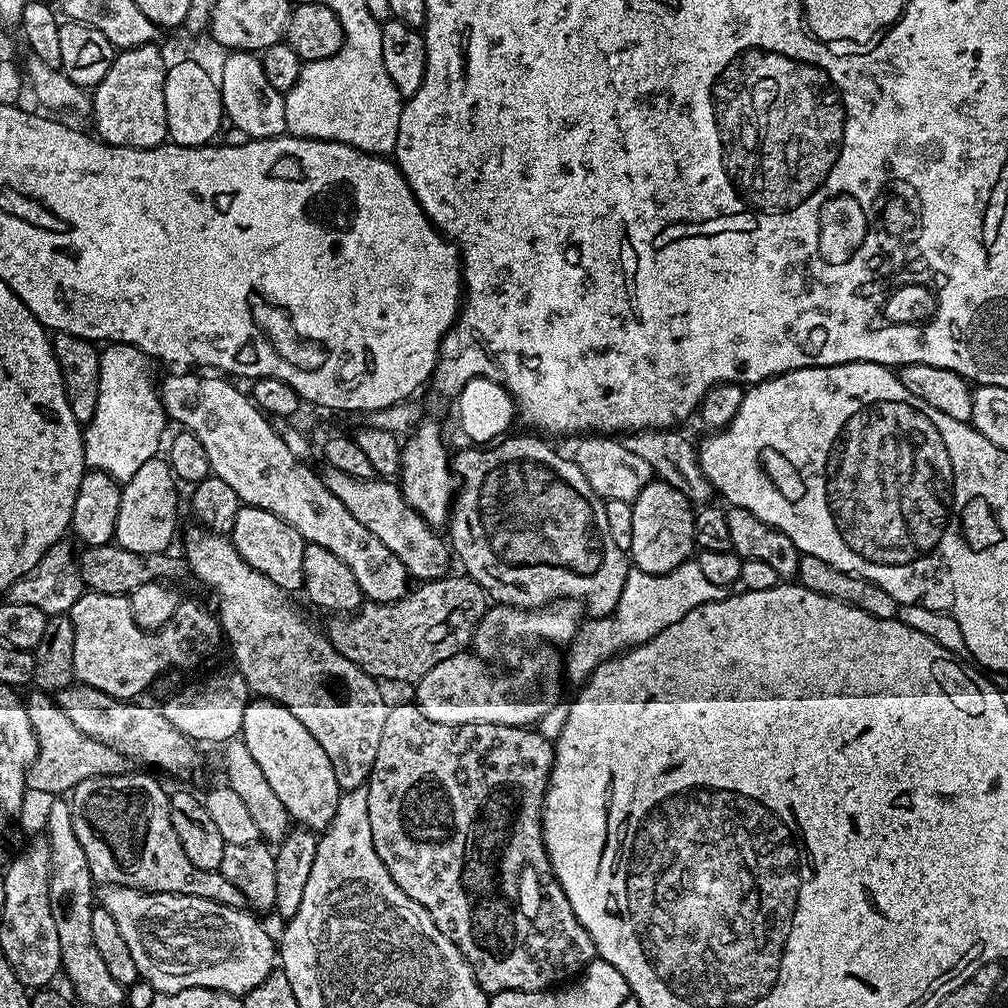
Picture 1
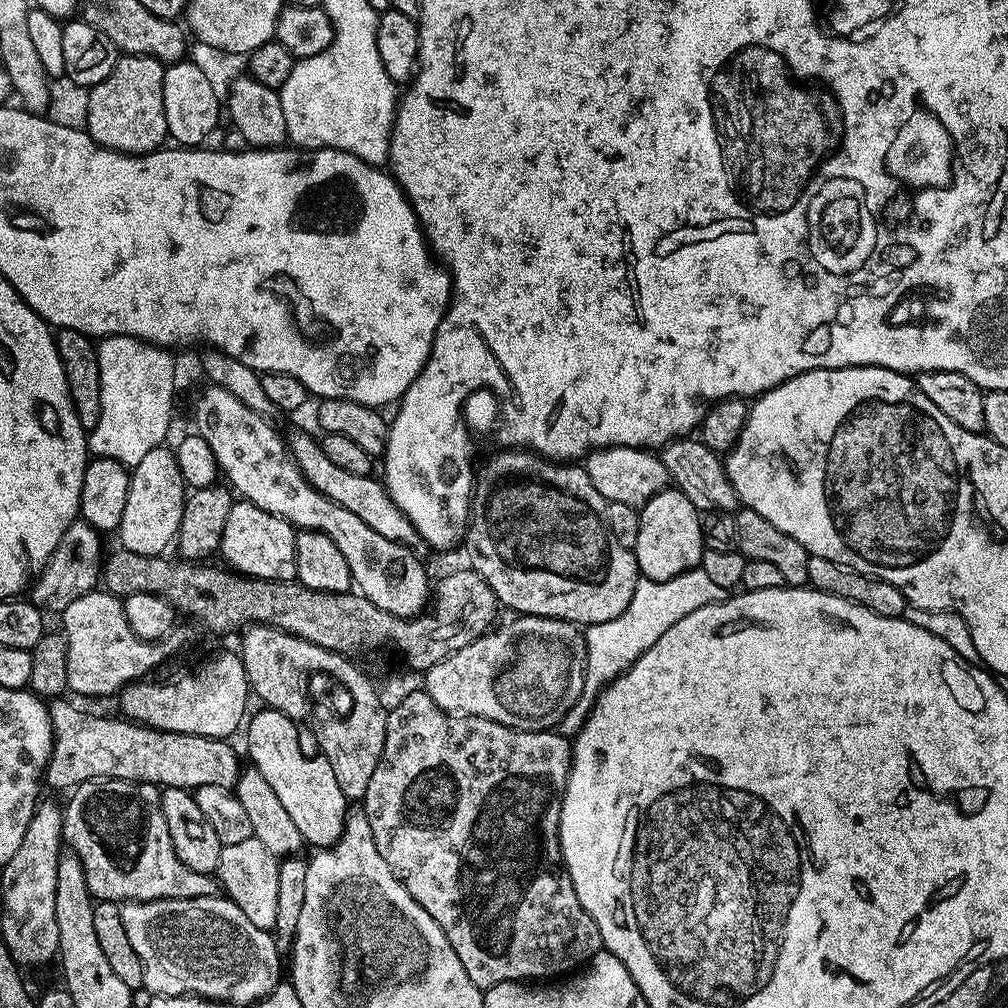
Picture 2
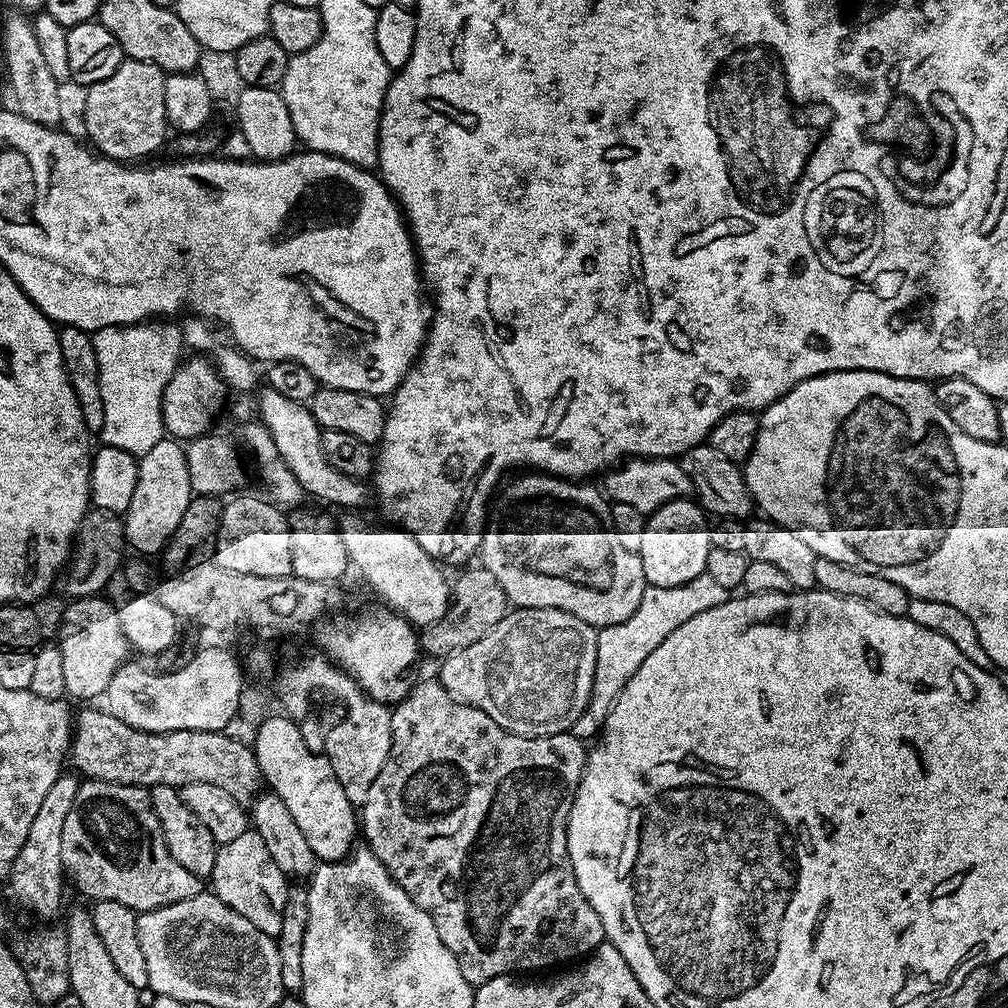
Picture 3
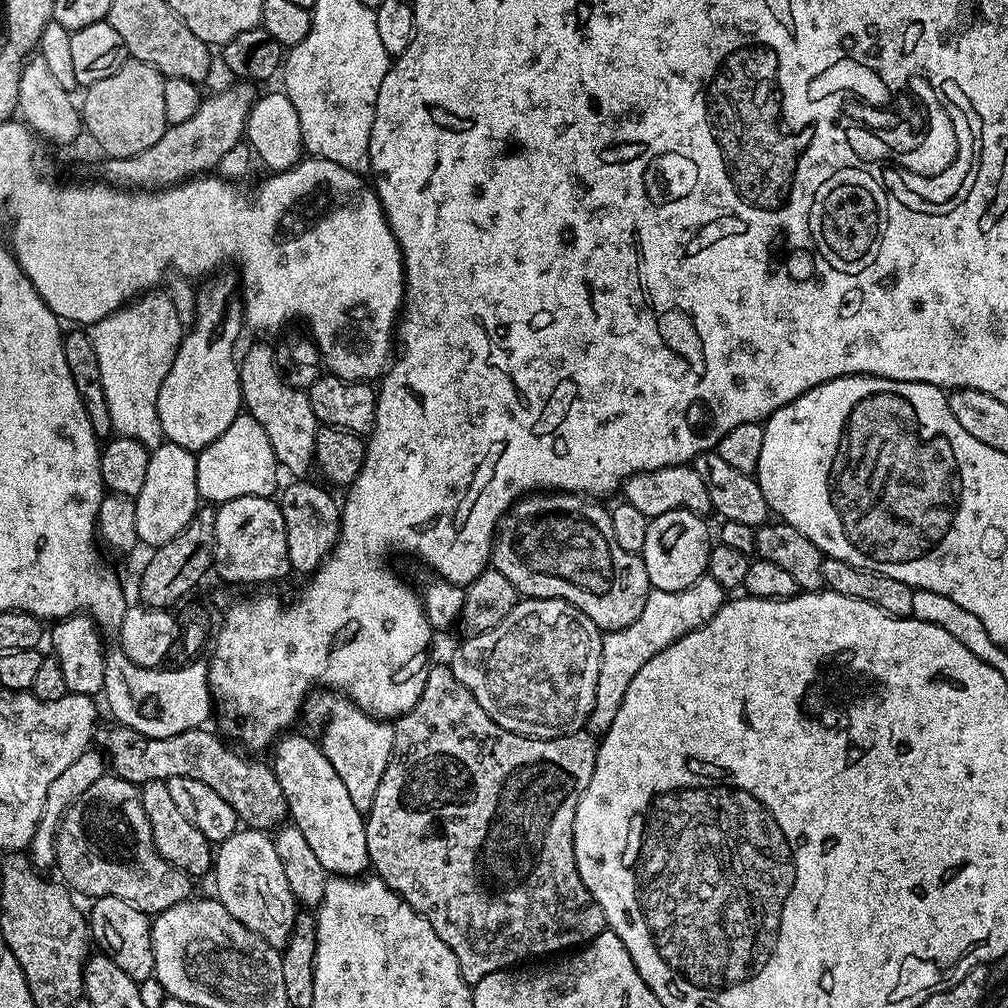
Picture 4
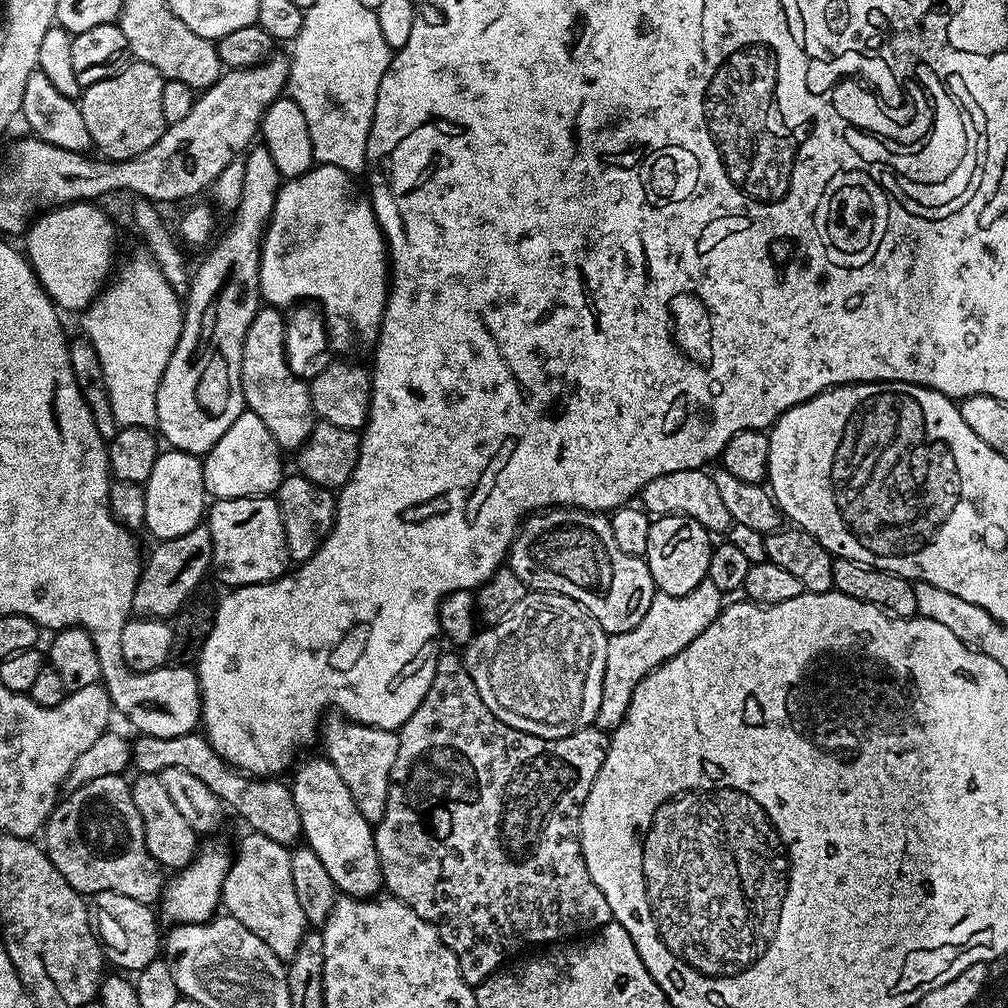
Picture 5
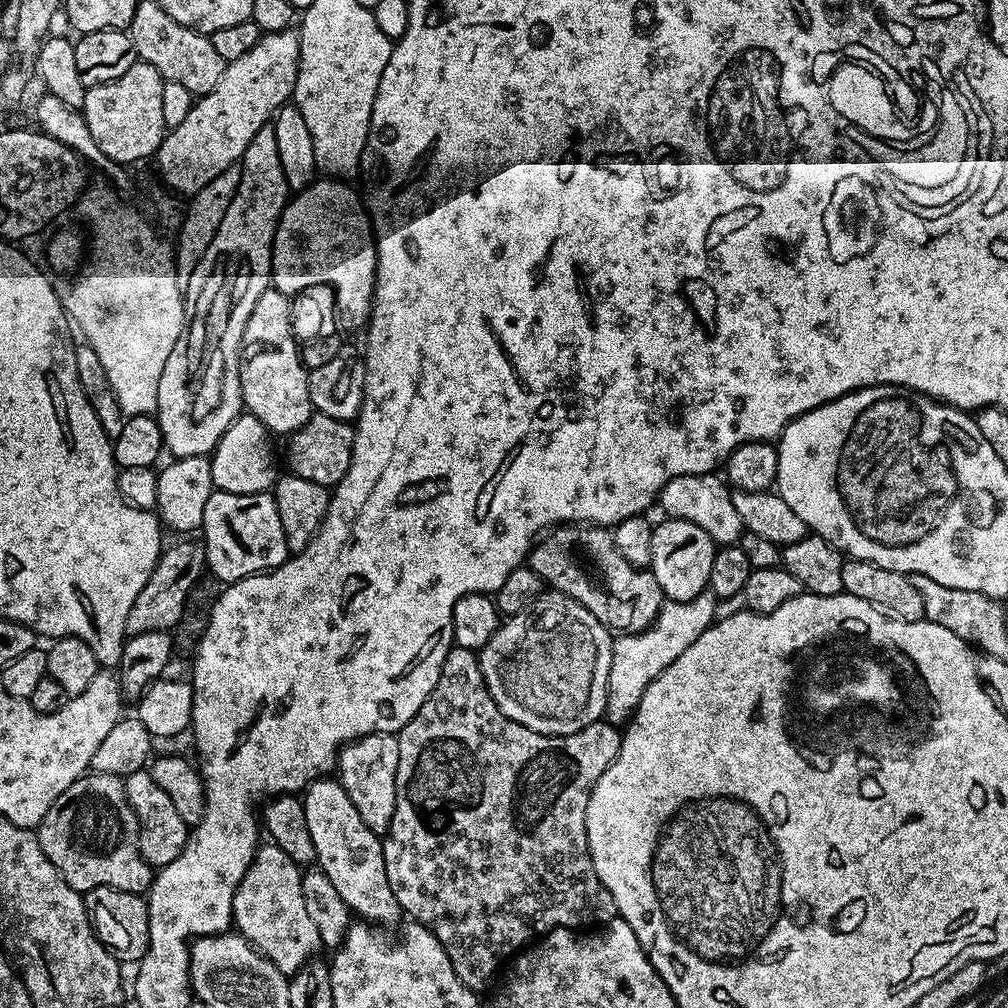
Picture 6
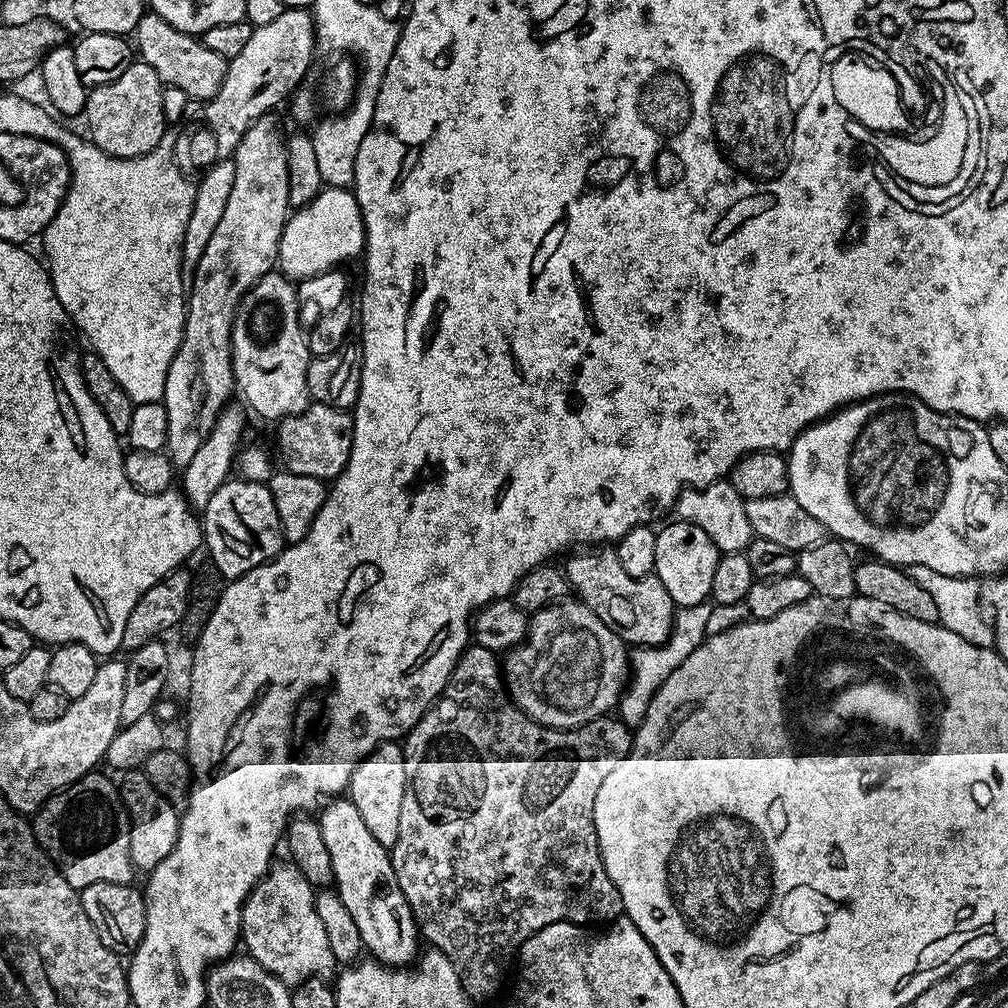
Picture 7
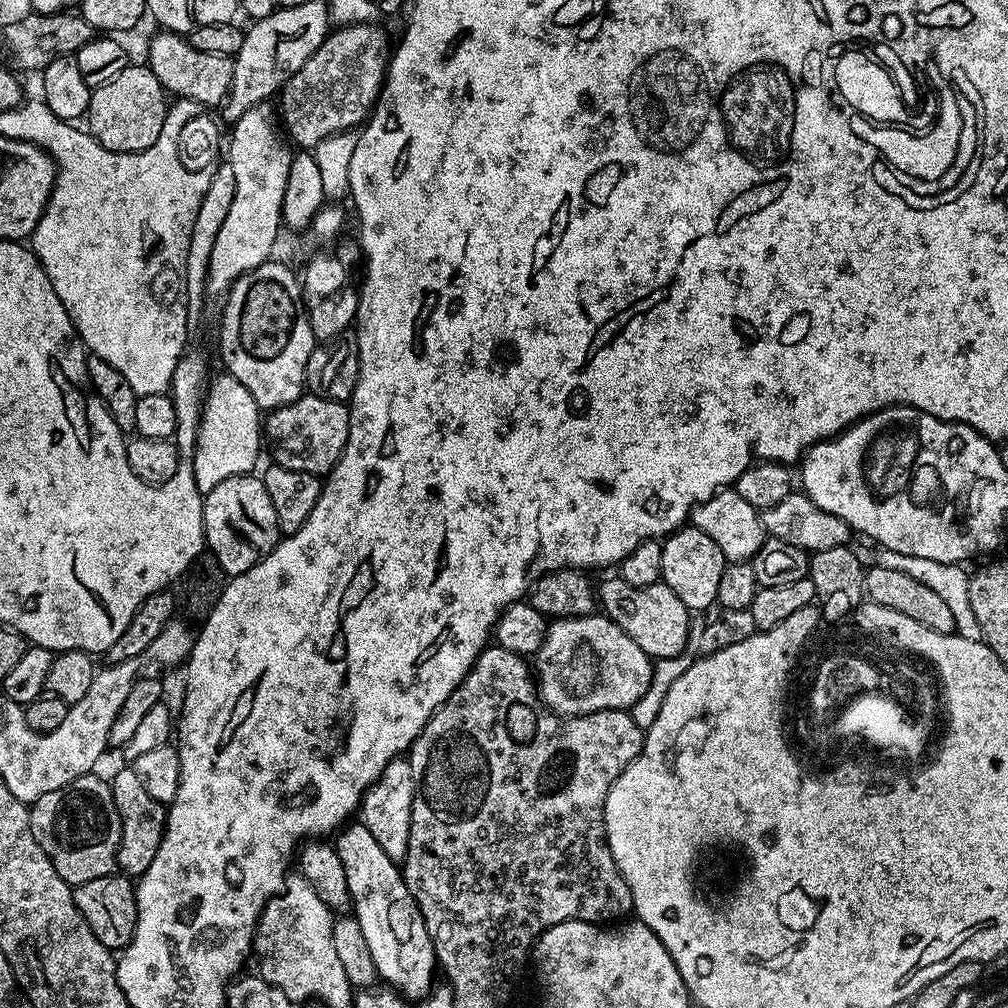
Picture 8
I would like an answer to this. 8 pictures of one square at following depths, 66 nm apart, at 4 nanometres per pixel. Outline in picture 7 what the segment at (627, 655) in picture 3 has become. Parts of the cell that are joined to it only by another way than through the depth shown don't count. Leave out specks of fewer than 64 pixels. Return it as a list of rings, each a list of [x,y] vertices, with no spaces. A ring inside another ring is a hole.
[[[708,602],[680,608],[672,624],[670,638],[664,644],[640,646],[631,653],[630,679],[618,701],[618,718],[629,730],[640,727],[662,682],[666,682],[666,678],[670,678],[670,674],[674,674],[674,670],[678,670],[678,666],[682,666],[682,662],[686,662],[686,658],[690,658],[690,654],[694,654],[694,650],[698,650],[698,646],[704,643],[710,632],[708,627],[712,624],[712,611],[713,605]]]

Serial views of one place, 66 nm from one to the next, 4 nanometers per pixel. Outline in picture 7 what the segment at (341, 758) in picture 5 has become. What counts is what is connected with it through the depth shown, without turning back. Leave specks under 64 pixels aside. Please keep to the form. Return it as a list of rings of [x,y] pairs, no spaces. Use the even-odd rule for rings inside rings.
[[[399,743],[381,744],[374,752],[361,759],[352,771],[346,792],[354,806],[358,806],[358,814],[362,814],[362,822],[366,822],[370,834],[382,842],[382,846],[391,850],[394,842],[398,842],[398,825],[402,815],[402,797],[406,795],[406,762],[404,750]]]

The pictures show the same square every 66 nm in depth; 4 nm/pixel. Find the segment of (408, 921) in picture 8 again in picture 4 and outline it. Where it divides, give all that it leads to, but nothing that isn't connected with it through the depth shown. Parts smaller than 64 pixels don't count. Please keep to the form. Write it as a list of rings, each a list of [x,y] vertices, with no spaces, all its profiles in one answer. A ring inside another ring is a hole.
[[[284,734],[277,739],[270,759],[270,767],[288,803],[291,823],[302,830],[307,844],[313,848],[318,862],[322,862],[328,873],[332,876],[363,877],[370,868],[366,850],[365,813],[354,806],[342,778],[338,778],[334,766],[330,766],[319,743],[313,737],[311,740],[308,736],[292,735]]]

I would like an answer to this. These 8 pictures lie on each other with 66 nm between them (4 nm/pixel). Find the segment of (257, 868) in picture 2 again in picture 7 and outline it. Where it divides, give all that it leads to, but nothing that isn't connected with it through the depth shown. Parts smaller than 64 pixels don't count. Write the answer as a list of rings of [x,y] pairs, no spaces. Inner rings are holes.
[[[273,863],[244,904],[240,919],[243,947],[248,947],[245,948],[247,955],[256,960],[262,970],[274,974],[283,984],[295,986],[313,978],[331,977],[337,971],[338,961],[318,918],[316,892],[298,866],[283,863]]]

